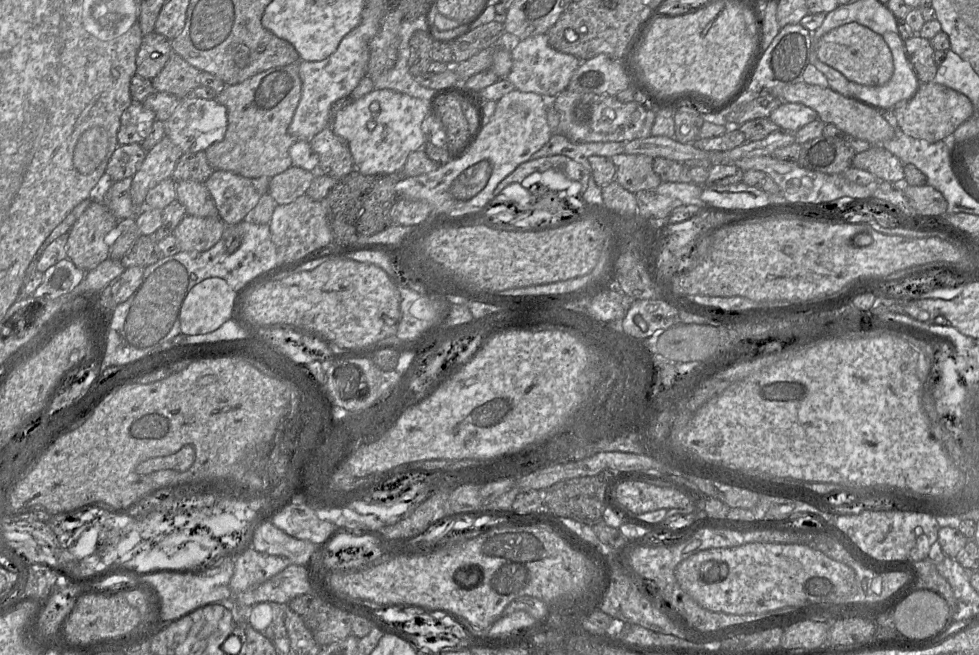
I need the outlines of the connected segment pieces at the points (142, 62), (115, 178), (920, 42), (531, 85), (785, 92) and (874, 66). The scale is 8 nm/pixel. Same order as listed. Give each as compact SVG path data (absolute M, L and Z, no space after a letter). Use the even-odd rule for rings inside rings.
M154 31L143 35L136 57L136 75L149 80L156 77L173 53L170 41Z
M141 144L119 145L112 154L106 175L111 182L118 182L125 178L132 178L141 167L146 151Z
M919 35L909 36L905 44L920 83L931 82L935 78L946 52L935 50L930 40Z
M537 34L520 41L509 41L512 67L506 77L521 92L533 92L546 99L554 99L567 89L572 75L581 64L577 57L555 50L549 45L547 34Z
M802 81L777 89L776 92L770 92L770 94L780 98L782 102L801 103L812 108L825 124L834 124L846 135L866 140L871 145L880 145L894 138L895 130L884 117L884 113L864 106L830 87L821 87Z
M854 21L832 29L821 37L818 42L818 58L841 72L848 80L867 86L883 86L894 74L894 60L892 51L883 35Z

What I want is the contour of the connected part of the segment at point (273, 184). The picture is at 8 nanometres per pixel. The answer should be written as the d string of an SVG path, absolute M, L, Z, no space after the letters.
M291 166L269 179L268 192L278 205L286 205L306 194L315 172Z

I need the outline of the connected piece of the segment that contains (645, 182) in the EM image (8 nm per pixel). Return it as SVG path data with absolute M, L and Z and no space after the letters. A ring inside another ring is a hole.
M617 154L611 157L616 168L615 181L636 193L658 187L663 181L653 170L654 158L643 154Z

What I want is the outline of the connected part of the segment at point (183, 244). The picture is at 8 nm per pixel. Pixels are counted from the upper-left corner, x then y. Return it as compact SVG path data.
M187 214L172 233L180 251L203 252L221 239L225 227L219 217L198 217Z

